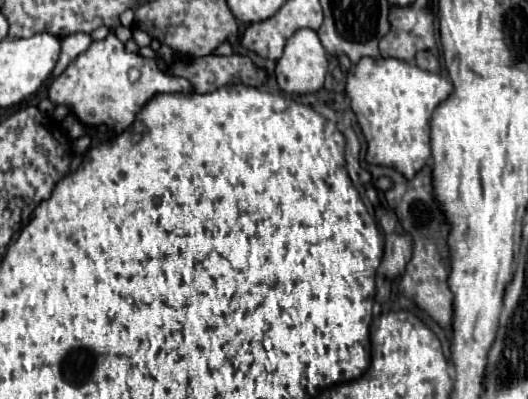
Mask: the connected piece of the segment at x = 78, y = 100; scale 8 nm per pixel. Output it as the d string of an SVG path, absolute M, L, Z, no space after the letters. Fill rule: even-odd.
M109 33L101 41L93 41L91 47L77 55L69 67L49 85L49 99L57 105L67 105L83 125L105 123L115 133L125 131L141 107L159 93L189 93L191 83L183 77L163 73L155 59L145 59L139 53L127 53L123 43ZM131 71L137 75L131 79Z

